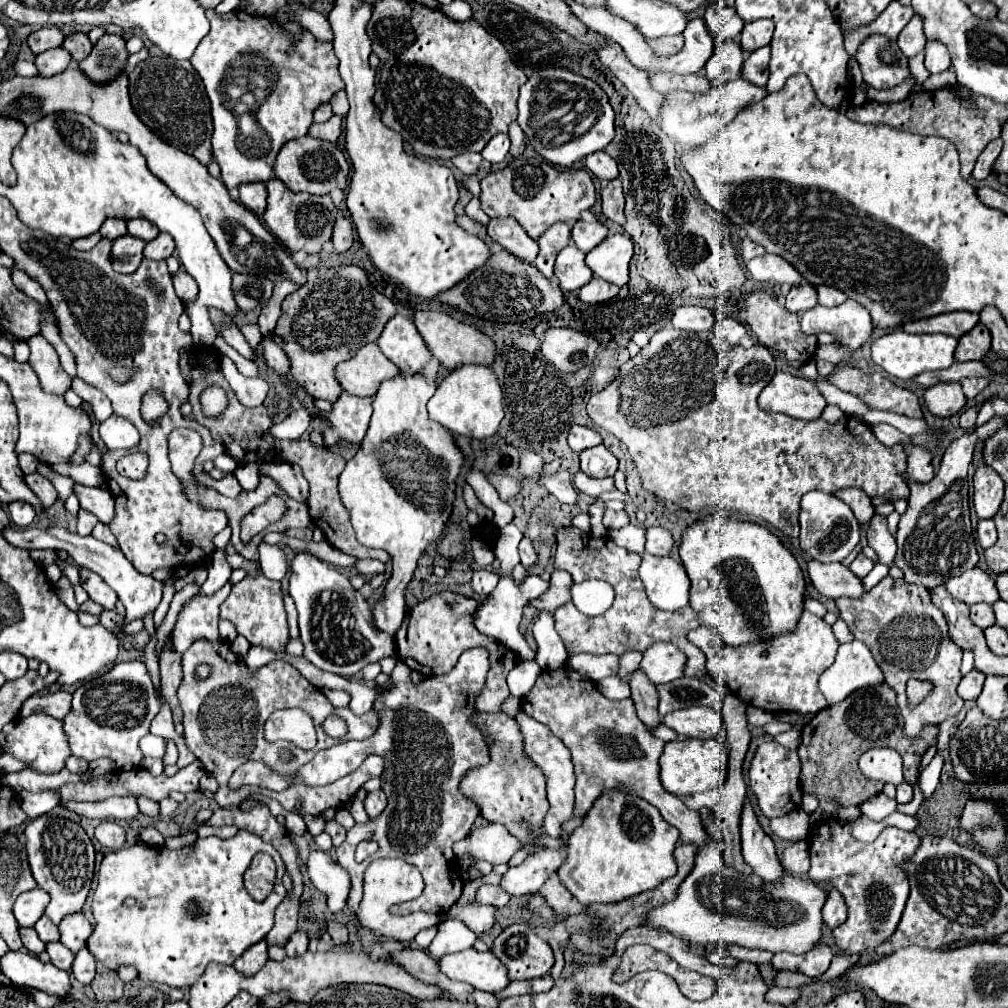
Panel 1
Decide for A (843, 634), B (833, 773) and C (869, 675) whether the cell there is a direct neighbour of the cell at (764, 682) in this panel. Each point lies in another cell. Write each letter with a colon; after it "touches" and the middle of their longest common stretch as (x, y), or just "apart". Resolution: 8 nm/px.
A: touches (834, 635)
B: touches (821, 710)
C: touches (822, 673)

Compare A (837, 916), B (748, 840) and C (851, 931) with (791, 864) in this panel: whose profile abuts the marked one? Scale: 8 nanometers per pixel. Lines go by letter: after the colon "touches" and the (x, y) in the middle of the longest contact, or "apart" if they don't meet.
A: apart
B: touches (782, 865)
C: touches (809, 857)

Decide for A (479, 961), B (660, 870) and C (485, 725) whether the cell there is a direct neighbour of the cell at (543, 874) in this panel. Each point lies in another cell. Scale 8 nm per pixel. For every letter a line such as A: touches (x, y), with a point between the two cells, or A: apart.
A: apart
B: touches (561, 864)
C: touches (537, 852)

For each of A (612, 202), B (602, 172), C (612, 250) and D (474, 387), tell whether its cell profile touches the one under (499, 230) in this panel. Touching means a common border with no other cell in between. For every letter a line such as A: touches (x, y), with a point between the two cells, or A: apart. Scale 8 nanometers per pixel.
A: apart
B: apart
C: apart
D: apart

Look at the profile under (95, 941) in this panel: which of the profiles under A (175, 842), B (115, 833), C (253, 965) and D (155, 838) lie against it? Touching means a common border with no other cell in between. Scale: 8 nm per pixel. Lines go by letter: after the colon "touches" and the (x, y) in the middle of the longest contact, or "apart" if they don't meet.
A: touches (180, 847)
B: touches (116, 849)
C: touches (246, 950)
D: touches (153, 846)

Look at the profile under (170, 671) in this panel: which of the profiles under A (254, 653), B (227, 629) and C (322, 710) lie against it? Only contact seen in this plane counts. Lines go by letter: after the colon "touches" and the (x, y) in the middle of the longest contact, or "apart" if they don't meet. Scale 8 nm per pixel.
A: apart
B: apart
C: touches (176, 695)

